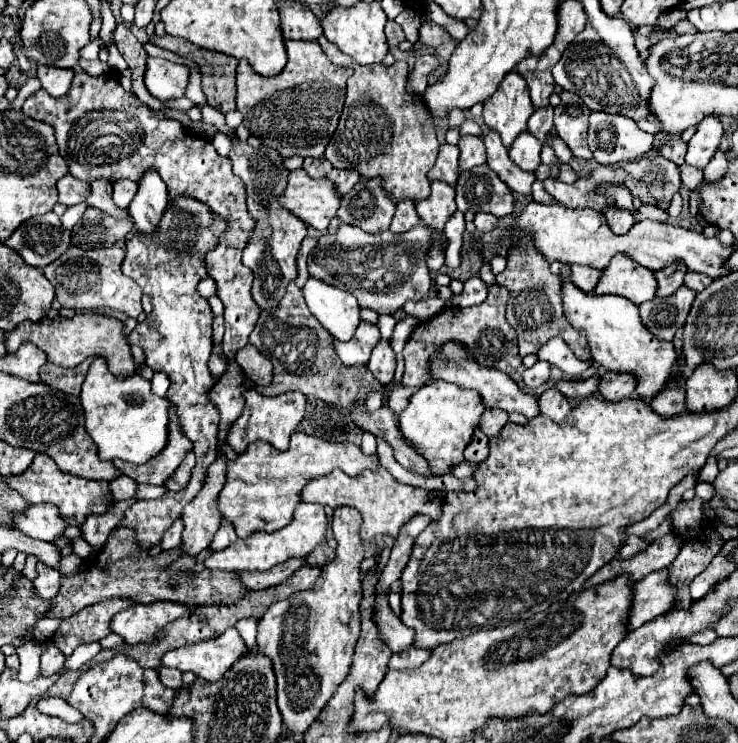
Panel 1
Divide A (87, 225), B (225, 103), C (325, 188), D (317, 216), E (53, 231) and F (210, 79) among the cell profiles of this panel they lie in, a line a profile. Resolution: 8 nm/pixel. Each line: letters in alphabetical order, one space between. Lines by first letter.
A
B F
C D
E

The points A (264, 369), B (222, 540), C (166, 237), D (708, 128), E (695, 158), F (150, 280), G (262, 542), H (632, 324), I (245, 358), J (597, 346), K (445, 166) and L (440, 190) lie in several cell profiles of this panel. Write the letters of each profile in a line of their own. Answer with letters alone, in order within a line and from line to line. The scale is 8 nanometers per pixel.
A I
B
C F
D E
G
H J
K
L

